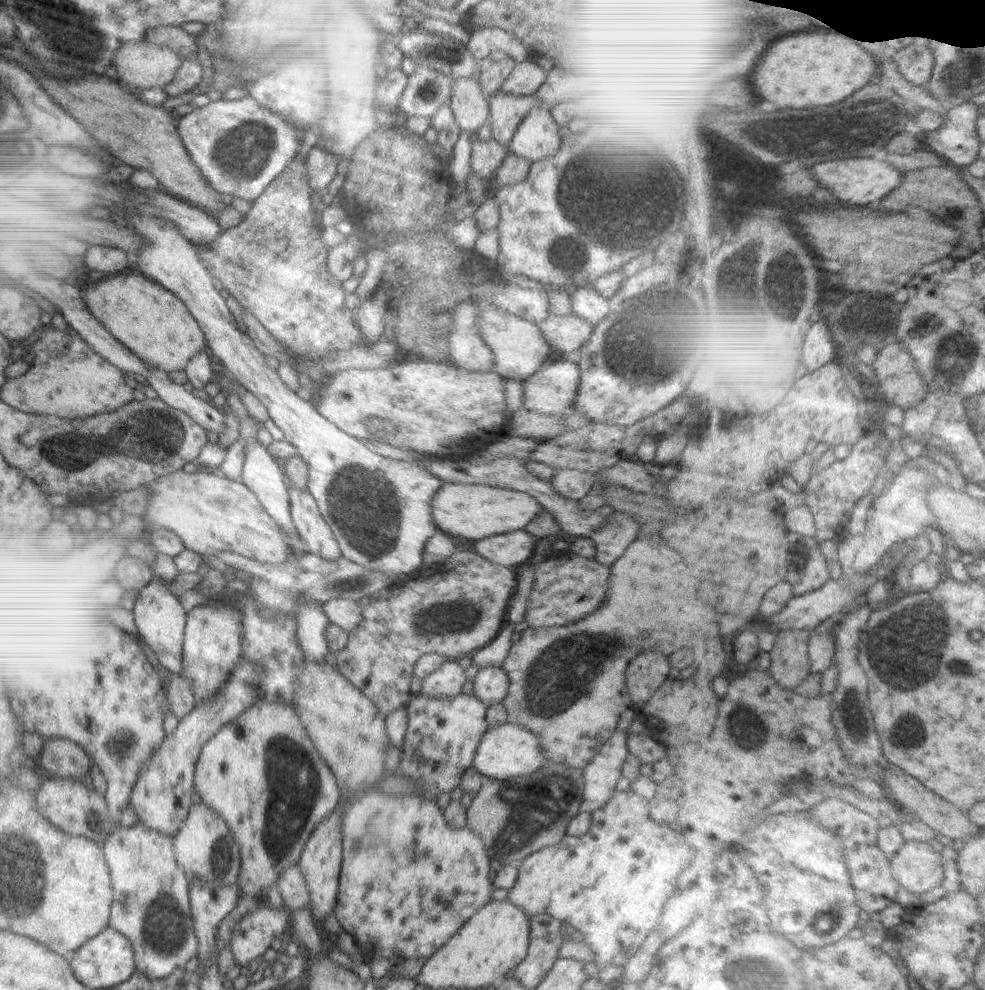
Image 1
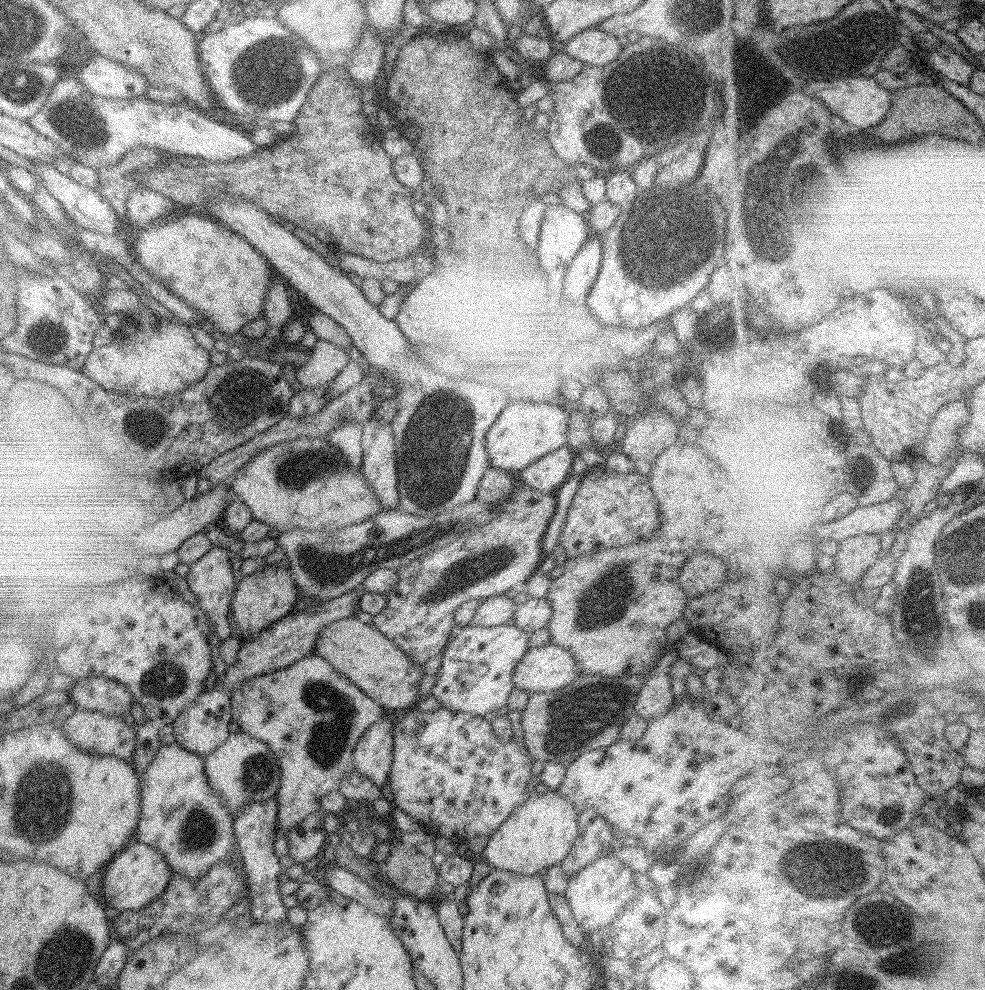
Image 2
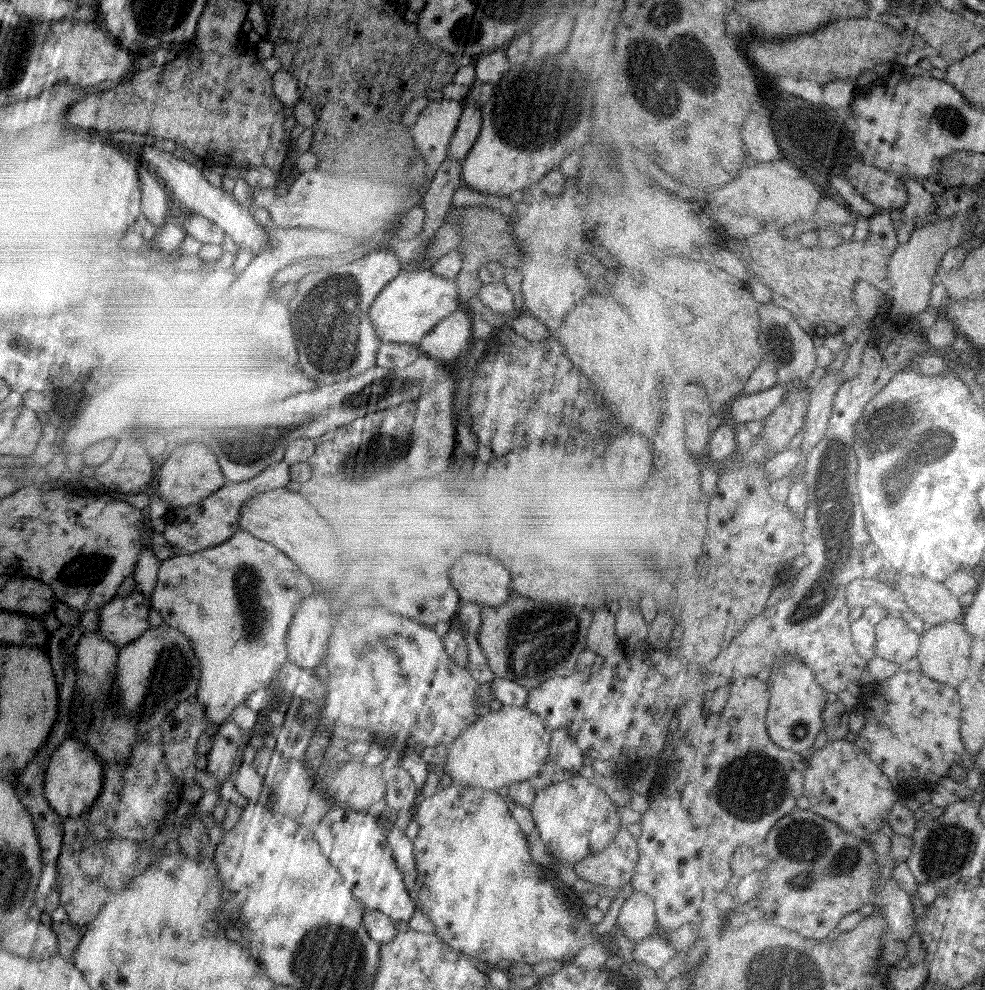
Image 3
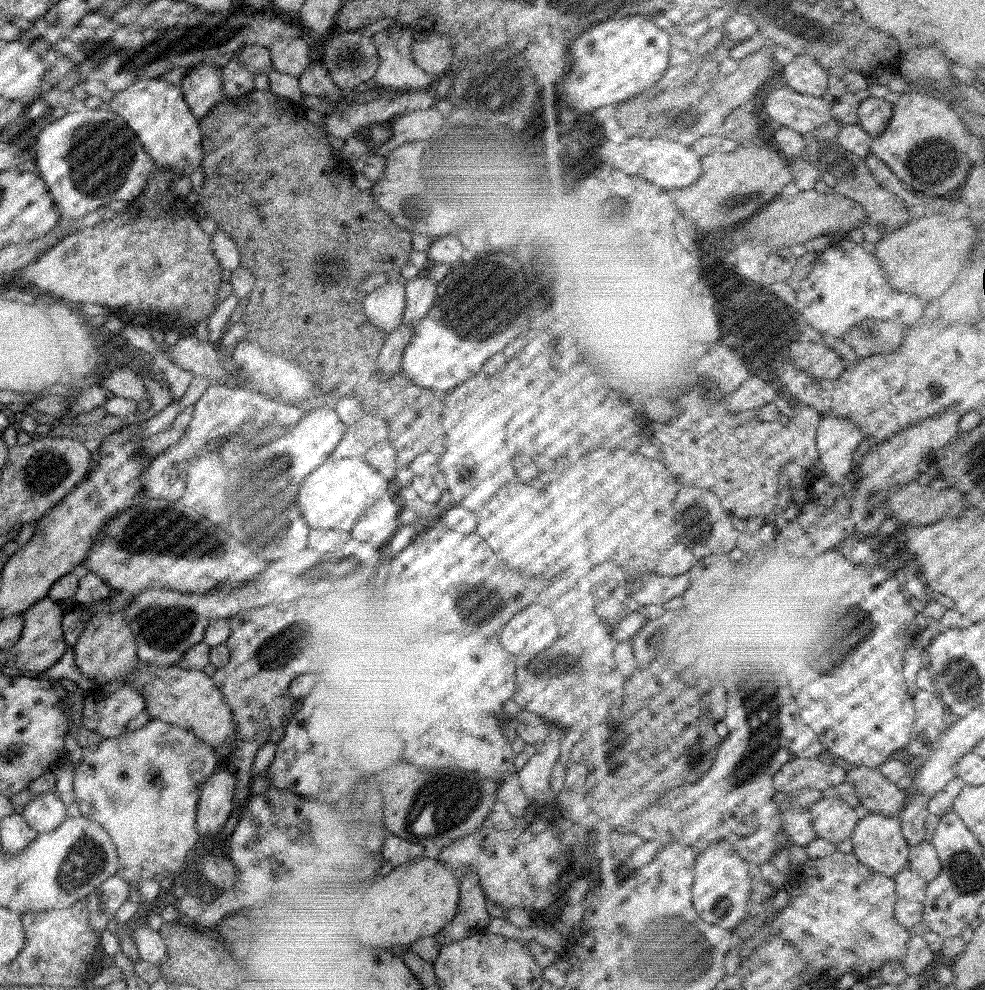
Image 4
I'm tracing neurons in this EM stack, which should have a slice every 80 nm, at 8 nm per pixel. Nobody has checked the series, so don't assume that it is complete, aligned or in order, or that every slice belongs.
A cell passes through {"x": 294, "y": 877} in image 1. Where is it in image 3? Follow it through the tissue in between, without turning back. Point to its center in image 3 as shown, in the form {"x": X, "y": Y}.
{"x": 300, "y": 683}

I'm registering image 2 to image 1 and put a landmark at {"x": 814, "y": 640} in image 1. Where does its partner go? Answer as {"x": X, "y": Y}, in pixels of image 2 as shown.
{"x": 878, "y": 547}

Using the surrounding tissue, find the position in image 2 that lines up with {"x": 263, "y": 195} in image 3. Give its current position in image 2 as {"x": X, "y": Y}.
{"x": 385, "y": 291}

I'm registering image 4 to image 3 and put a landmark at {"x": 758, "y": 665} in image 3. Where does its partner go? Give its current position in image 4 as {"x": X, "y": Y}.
{"x": 678, "y": 833}

